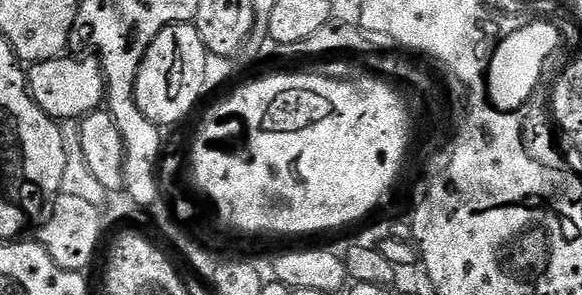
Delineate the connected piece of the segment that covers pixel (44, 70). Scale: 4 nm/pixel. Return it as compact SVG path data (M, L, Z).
M94 56L81 59L60 57L55 60L34 62L27 71L26 84L37 105L53 120L80 120L96 112L104 102L105 77L100 60Z

